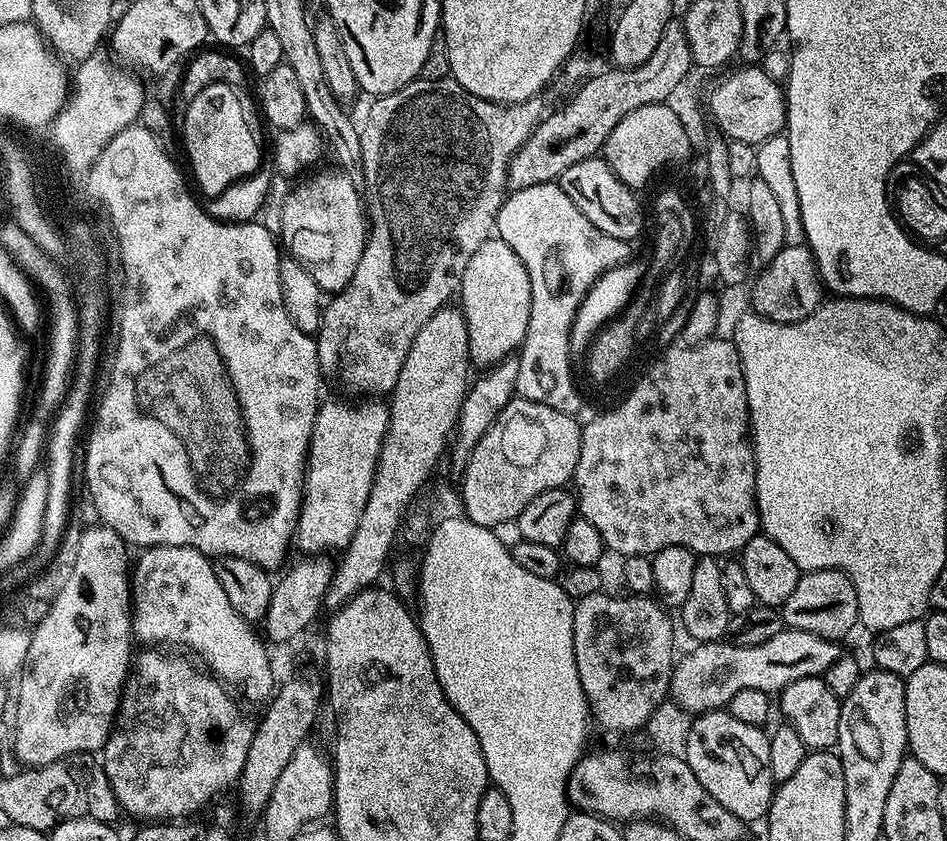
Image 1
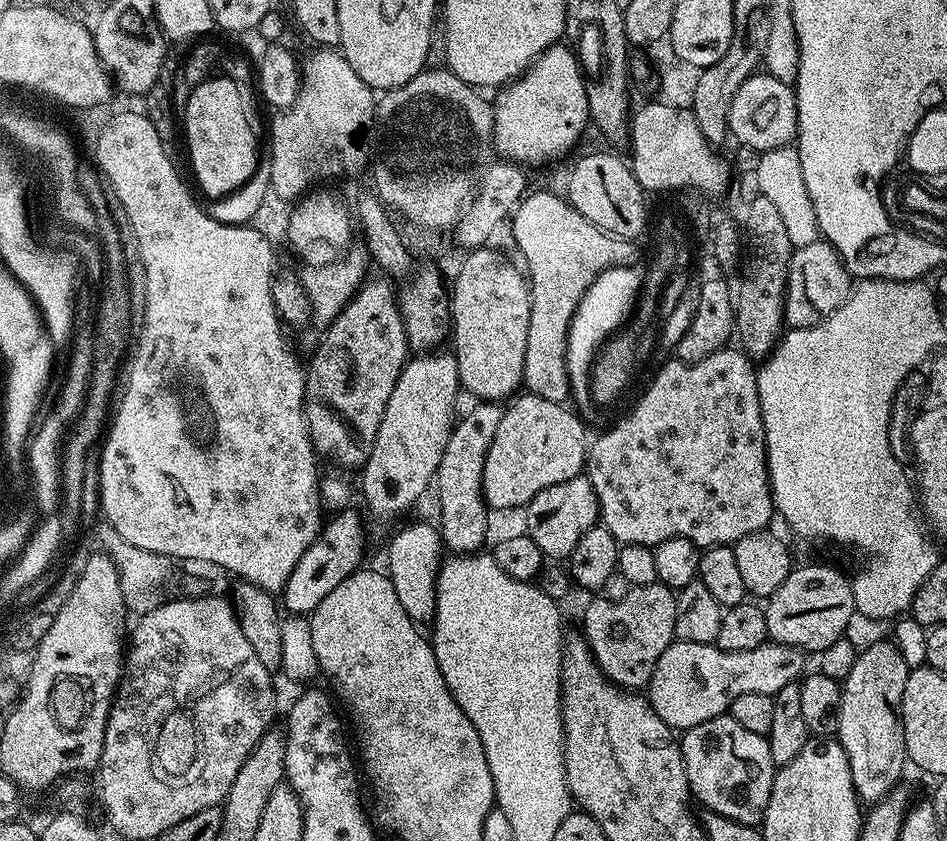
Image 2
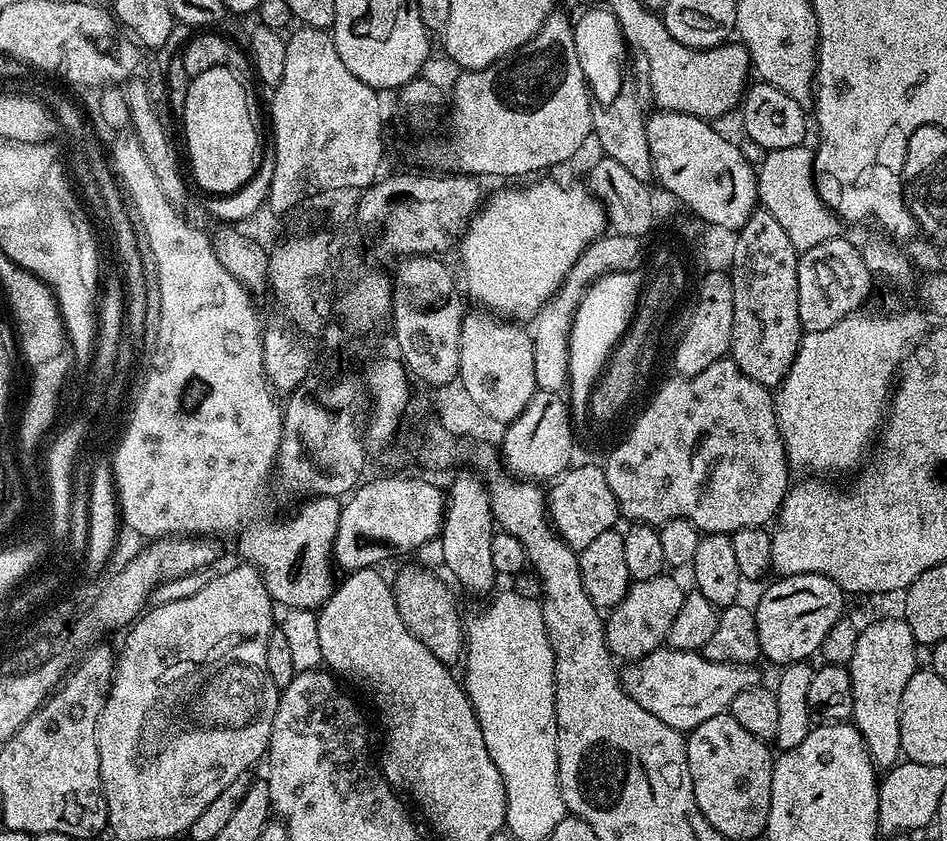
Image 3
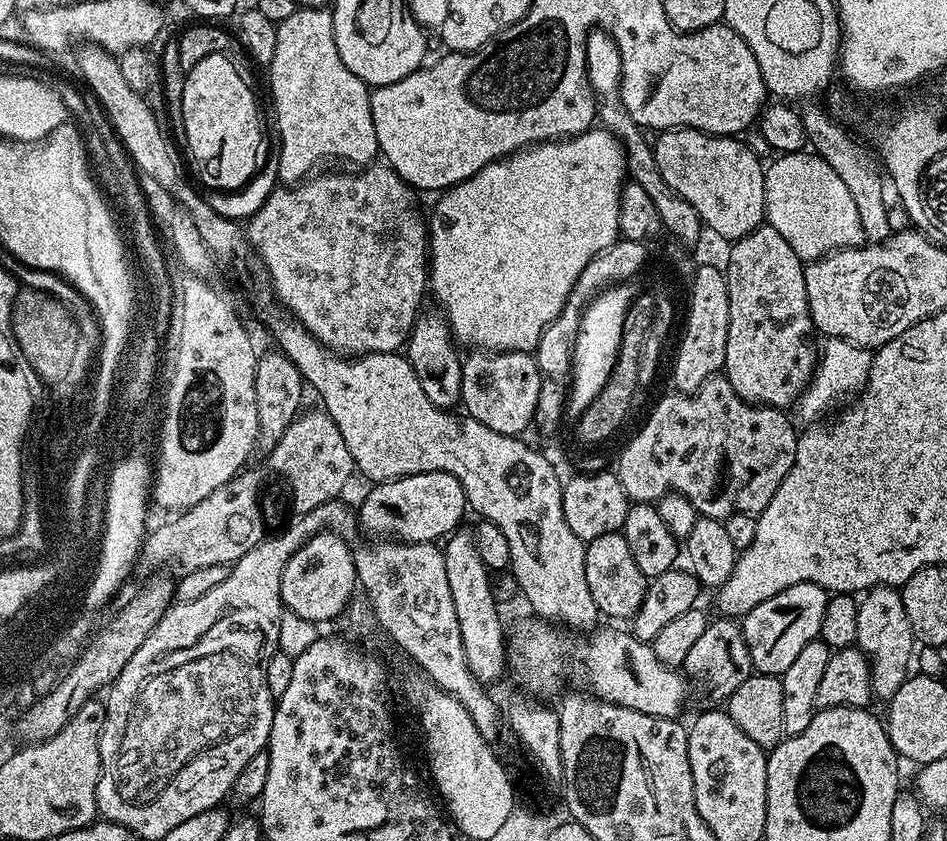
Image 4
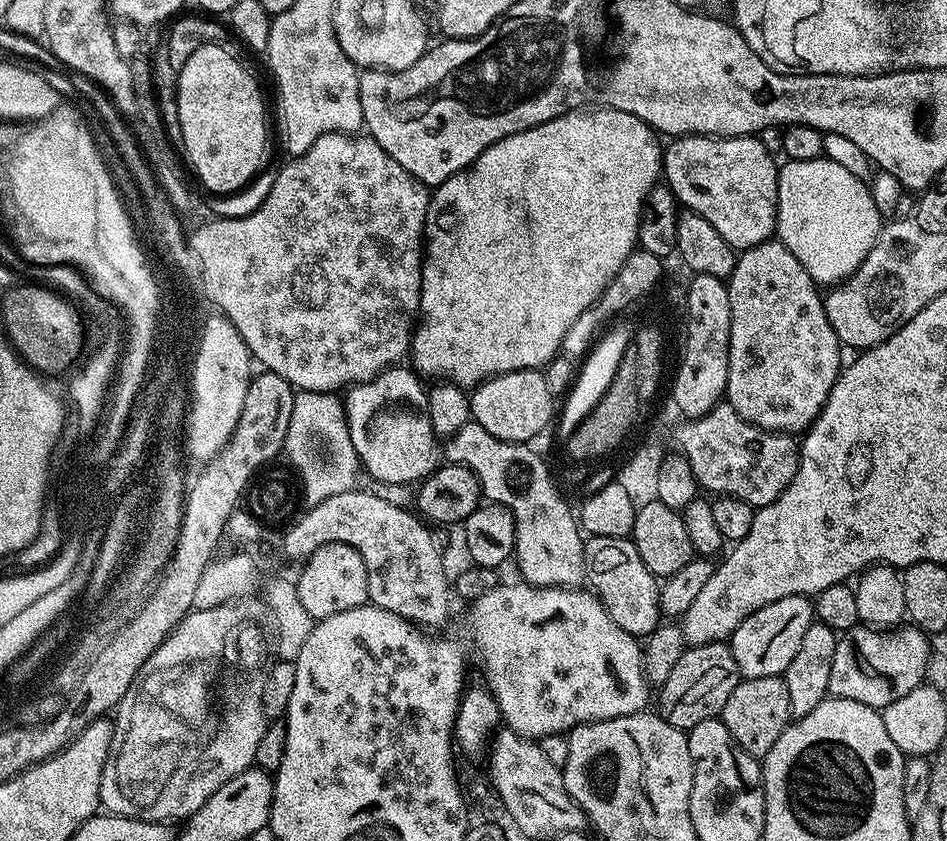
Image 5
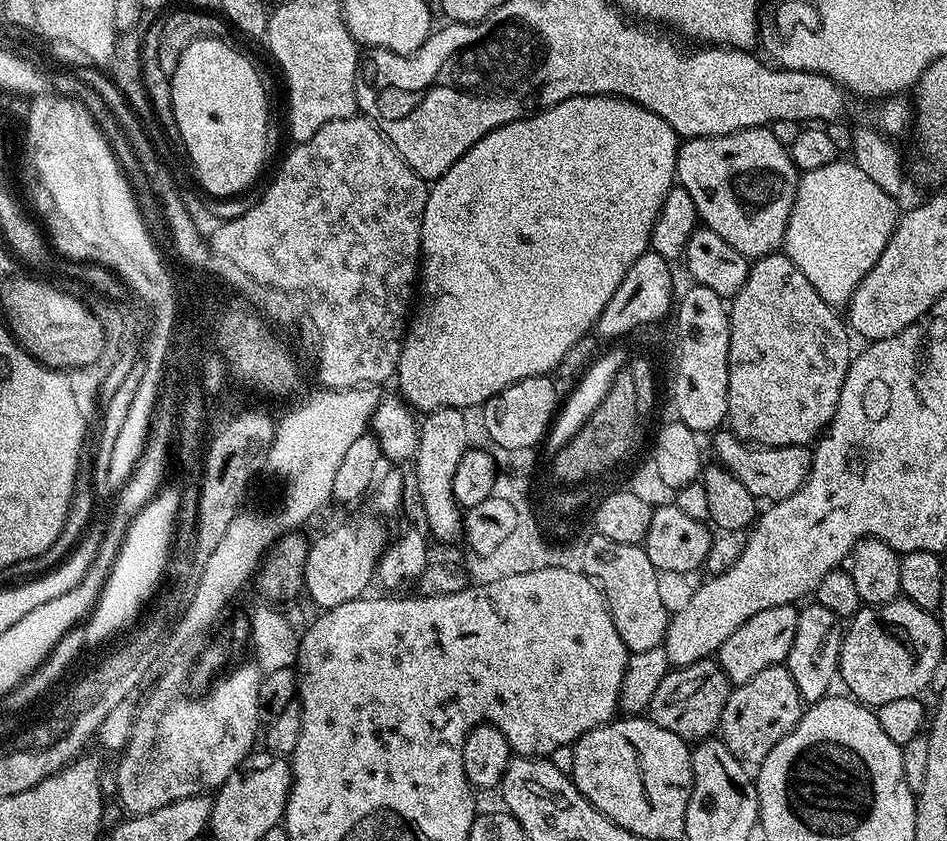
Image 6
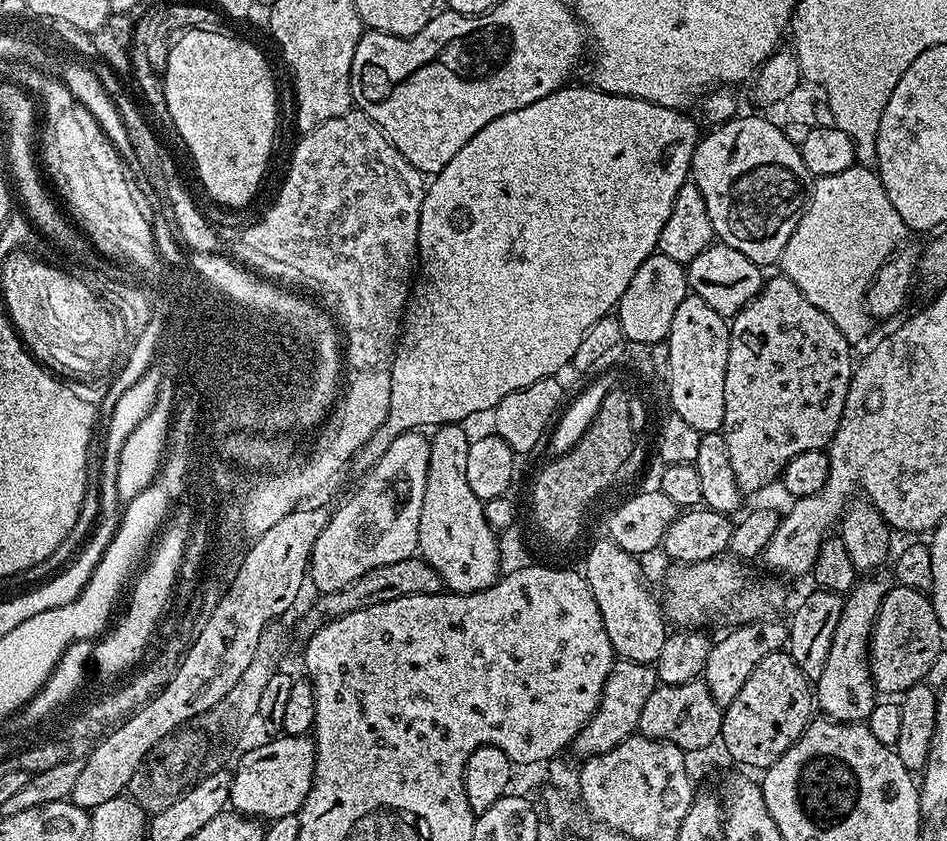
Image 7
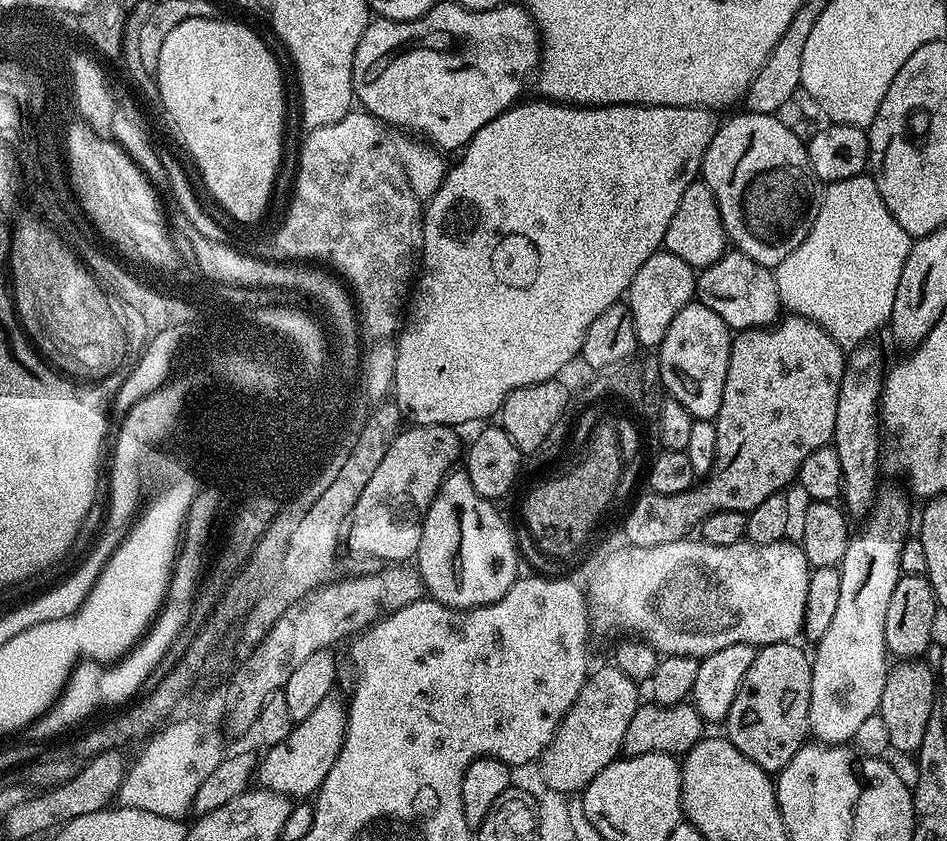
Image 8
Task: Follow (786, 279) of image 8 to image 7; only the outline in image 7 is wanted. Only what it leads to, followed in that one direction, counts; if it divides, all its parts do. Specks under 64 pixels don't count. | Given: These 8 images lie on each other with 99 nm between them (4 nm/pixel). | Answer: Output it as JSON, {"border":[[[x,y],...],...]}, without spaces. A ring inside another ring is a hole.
{"border":[[[853,166],[842,170],[842,174],[821,176],[811,185],[808,203],[794,234],[790,234],[786,250],[782,250],[778,268],[814,306],[818,306],[818,310],[822,310],[822,314],[826,314],[826,318],[830,318],[830,322],[834,322],[834,326],[838,326],[838,330],[842,330],[842,338],[856,346],[859,340],[867,338],[874,325],[873,317],[864,306],[864,295],[878,270],[896,255],[907,236],[910,236],[910,229],[902,222],[898,210],[894,210],[879,175],[871,167]]]}

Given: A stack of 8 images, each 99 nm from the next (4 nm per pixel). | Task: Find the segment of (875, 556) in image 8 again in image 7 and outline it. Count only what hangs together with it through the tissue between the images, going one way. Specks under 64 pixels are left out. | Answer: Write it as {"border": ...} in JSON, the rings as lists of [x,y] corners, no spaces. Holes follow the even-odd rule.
{"border":[[[860,578],[852,591],[844,596],[838,630],[830,642],[830,655],[822,669],[822,678],[814,681],[814,700],[825,717],[841,722],[867,721],[870,710],[878,702],[878,693],[868,668],[868,641],[872,639],[872,626],[887,594],[889,581]]]}

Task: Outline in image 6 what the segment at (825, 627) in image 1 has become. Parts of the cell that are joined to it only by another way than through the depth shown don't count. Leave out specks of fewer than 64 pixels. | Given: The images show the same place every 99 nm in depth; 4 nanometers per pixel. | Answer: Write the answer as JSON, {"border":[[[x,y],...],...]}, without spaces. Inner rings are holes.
{"border":[[[791,604],[774,606],[770,610],[762,610],[762,614],[754,614],[726,642],[722,642],[718,659],[722,670],[728,675],[733,685],[745,684],[754,678],[754,674],[766,670],[775,664],[784,664],[790,654],[790,646],[794,646],[794,634],[798,630],[798,611]]]}

